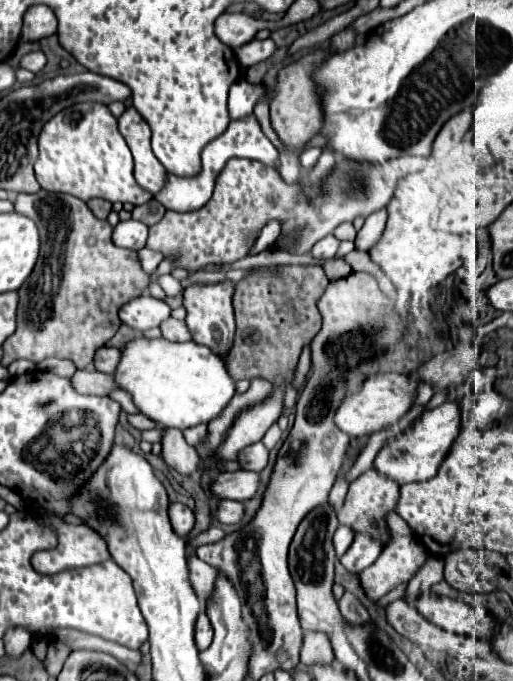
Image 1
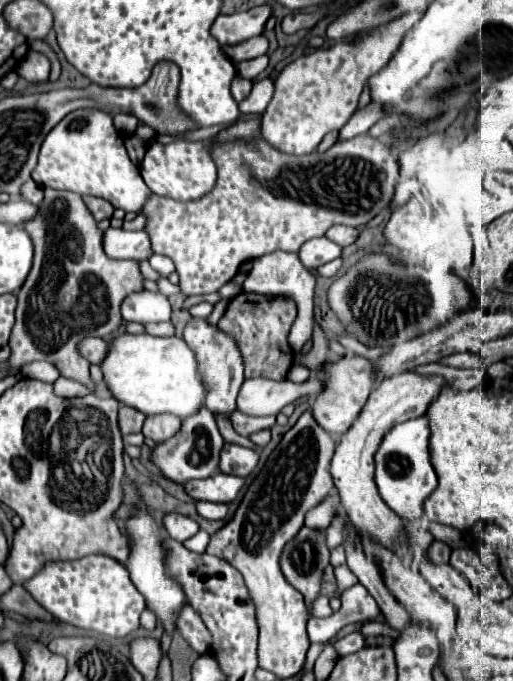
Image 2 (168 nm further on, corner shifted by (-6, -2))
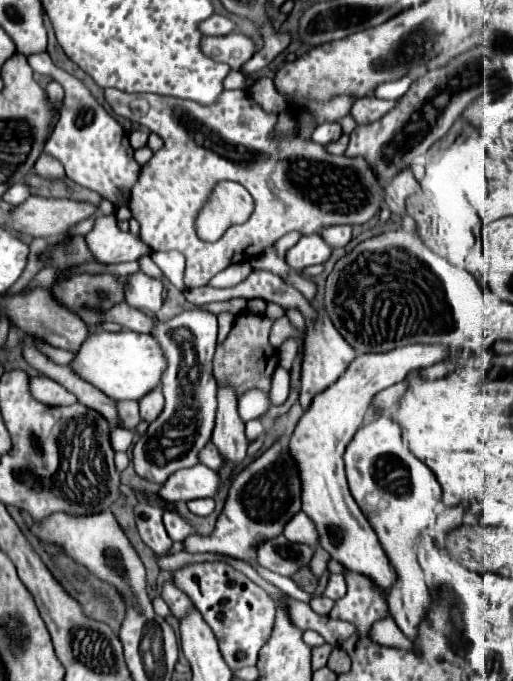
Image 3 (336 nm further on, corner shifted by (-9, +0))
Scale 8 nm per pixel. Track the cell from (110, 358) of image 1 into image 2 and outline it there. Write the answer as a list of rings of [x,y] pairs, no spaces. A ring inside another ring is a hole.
[[[87,336],[87,340],[83,340],[83,344],[79,344],[79,352],[83,352],[83,356],[91,364],[101,364],[105,354],[107,354],[107,342],[101,338]]]

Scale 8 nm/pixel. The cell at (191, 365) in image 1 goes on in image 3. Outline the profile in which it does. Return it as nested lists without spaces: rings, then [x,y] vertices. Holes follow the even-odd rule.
[[[96,332],[78,350],[72,366],[80,378],[98,386],[112,400],[142,400],[146,394],[162,386],[162,370],[166,370],[166,358],[152,334],[138,332]]]

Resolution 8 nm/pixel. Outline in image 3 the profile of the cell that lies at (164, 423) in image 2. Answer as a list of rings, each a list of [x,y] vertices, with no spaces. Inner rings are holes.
[[[154,390],[154,394],[150,394],[148,398],[142,398],[140,402],[140,416],[148,424],[154,422],[162,414],[162,410],[164,410],[164,396],[158,390]]]

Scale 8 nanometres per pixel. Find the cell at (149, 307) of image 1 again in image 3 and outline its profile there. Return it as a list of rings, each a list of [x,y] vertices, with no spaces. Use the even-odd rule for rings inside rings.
[[[142,272],[132,274],[126,284],[126,304],[132,308],[144,308],[158,314],[158,310],[164,304],[162,290],[164,290],[162,280],[150,278]]]

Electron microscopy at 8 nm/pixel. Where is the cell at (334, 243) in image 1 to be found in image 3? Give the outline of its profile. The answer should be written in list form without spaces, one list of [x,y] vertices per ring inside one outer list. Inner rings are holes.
[[[312,234],[310,238],[300,238],[296,246],[290,248],[290,254],[286,254],[286,262],[294,270],[302,270],[312,264],[324,264],[332,256],[332,248],[324,242],[320,234]]]

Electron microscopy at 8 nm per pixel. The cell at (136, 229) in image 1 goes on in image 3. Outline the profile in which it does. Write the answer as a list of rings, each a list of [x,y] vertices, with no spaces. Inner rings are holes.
[[[98,216],[92,232],[86,234],[88,246],[100,262],[118,264],[150,256],[150,246],[132,232],[122,232],[118,228],[116,216]]]

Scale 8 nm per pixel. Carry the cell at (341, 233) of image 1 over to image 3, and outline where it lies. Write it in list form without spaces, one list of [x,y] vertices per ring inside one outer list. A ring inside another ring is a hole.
[[[330,226],[330,230],[322,230],[322,238],[330,242],[330,248],[346,246],[352,240],[352,226]]]

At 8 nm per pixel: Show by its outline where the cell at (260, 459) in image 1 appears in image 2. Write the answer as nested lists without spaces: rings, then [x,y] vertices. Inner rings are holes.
[[[225,444],[219,454],[219,472],[233,476],[247,476],[257,466],[259,454],[251,448],[243,448],[239,444]]]

